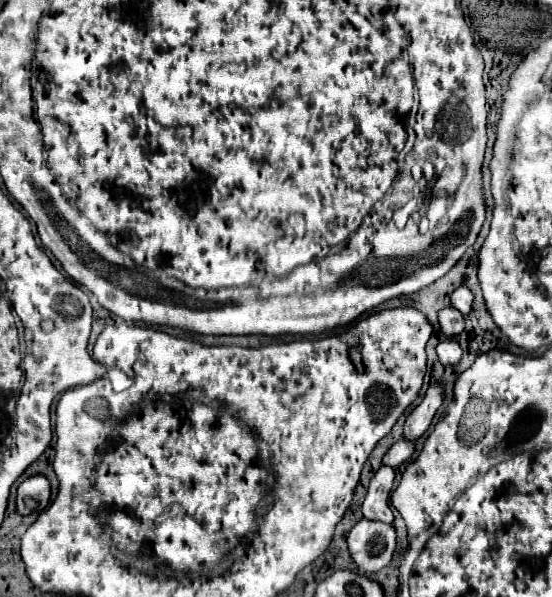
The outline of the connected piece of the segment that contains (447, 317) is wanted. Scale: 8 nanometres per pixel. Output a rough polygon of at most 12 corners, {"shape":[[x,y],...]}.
{"shape":[[457,309],[439,311],[443,335],[457,337],[465,317]]}

